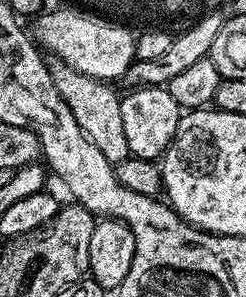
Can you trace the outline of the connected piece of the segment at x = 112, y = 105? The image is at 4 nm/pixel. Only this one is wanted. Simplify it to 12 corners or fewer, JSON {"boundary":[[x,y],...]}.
{"boundary":[[59,59],[49,73],[79,130],[115,166],[130,155],[121,96]]}

